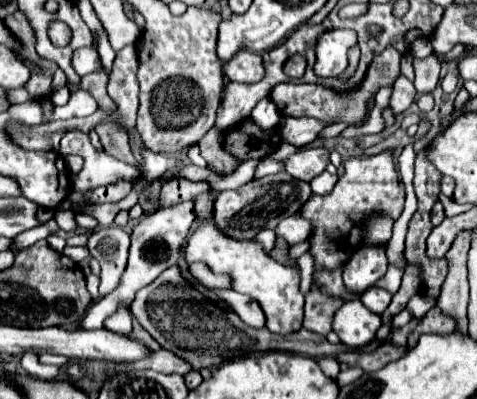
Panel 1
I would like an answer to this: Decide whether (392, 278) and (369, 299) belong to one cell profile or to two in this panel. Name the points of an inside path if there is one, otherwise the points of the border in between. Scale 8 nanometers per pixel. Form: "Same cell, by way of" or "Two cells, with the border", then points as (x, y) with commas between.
Two cells, with the border (374, 287), (387, 290), (387, 292), (390, 292), (392, 295)

